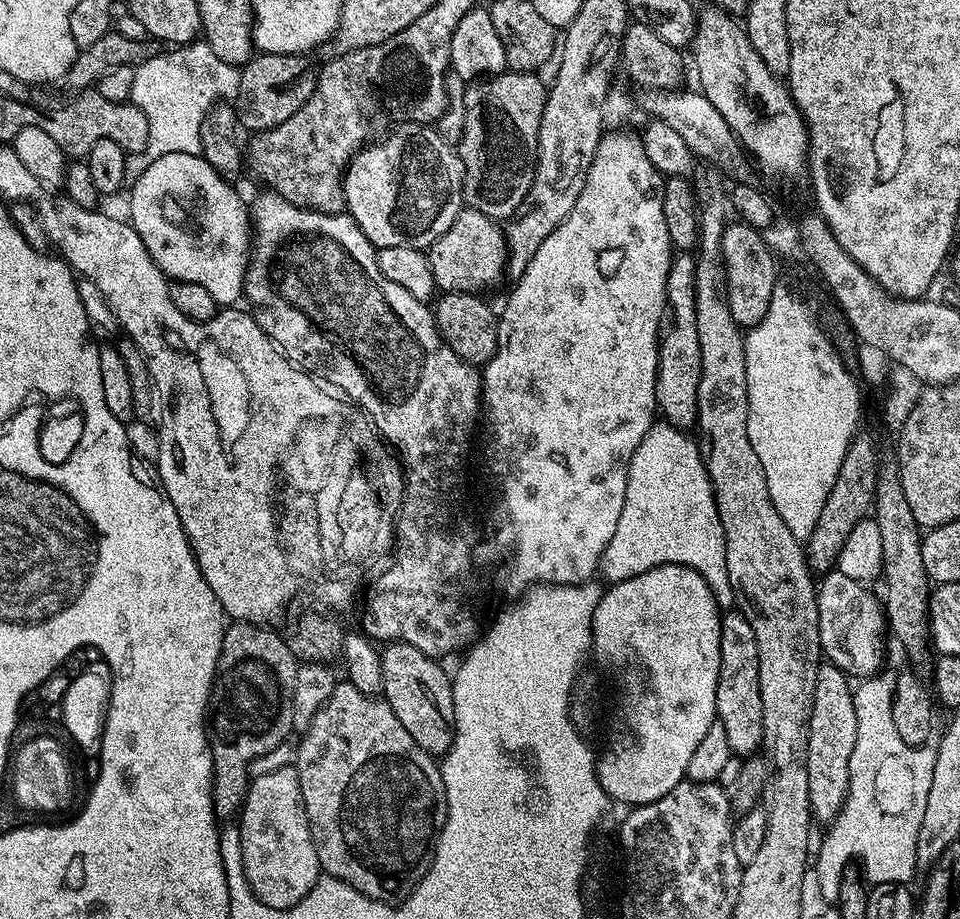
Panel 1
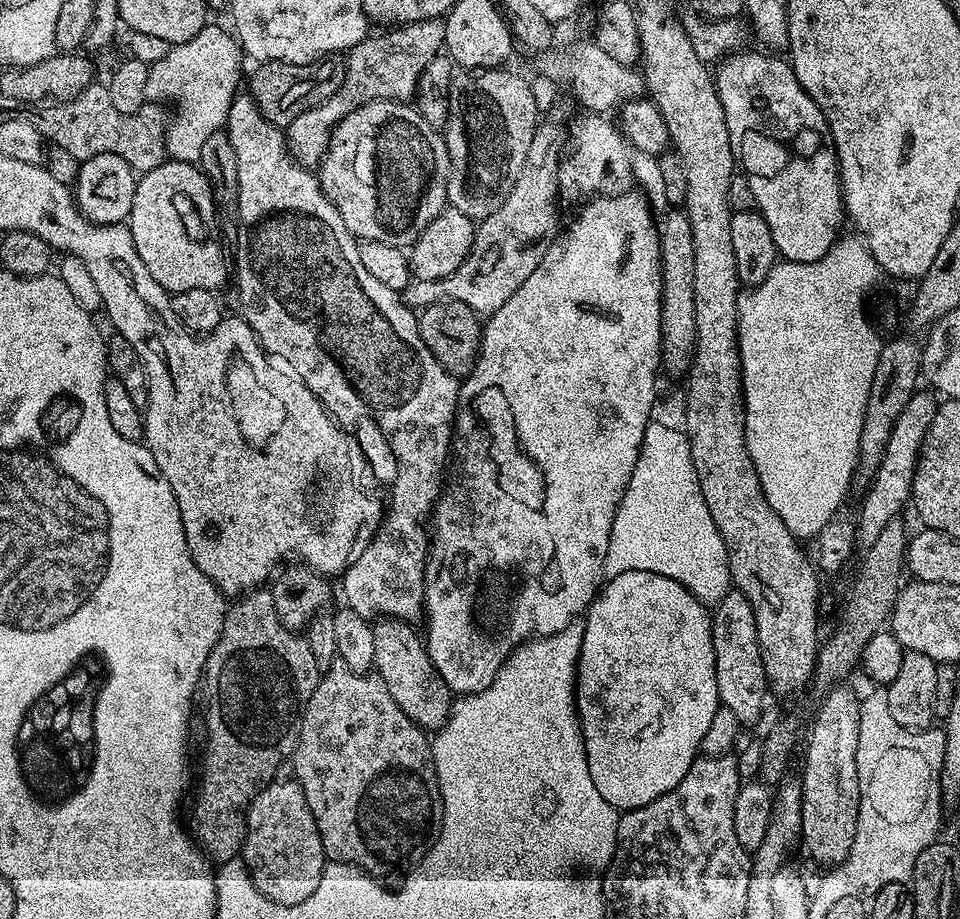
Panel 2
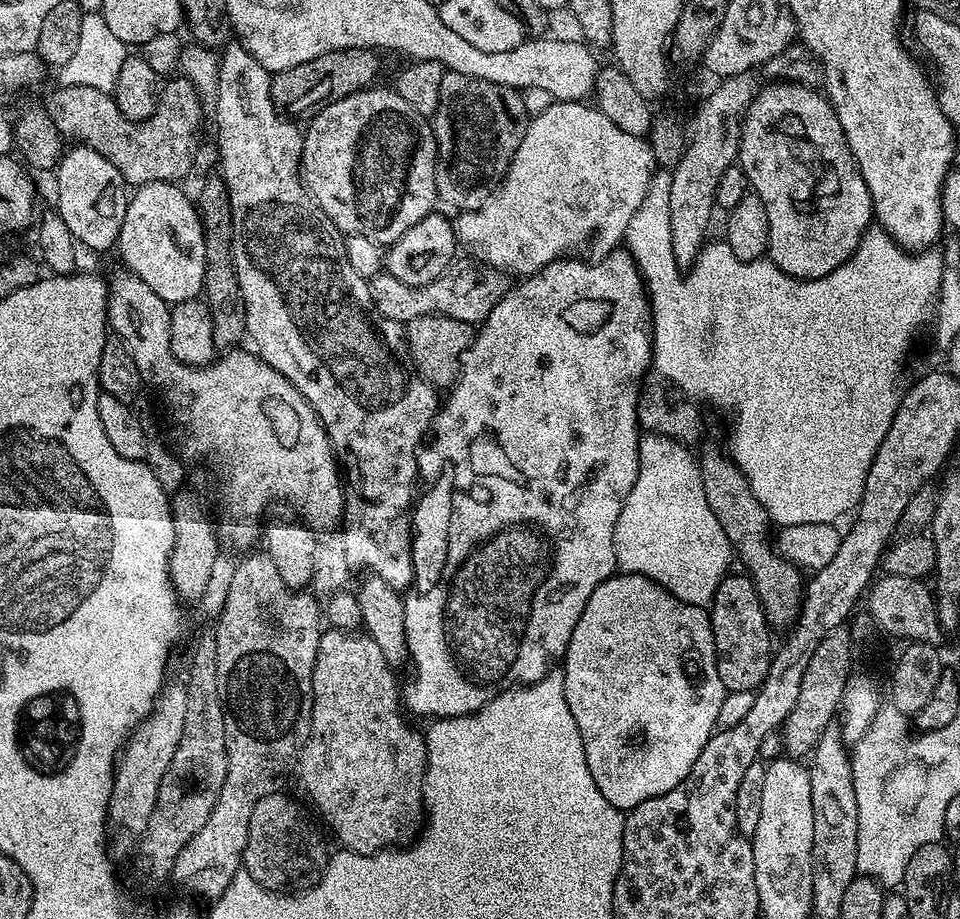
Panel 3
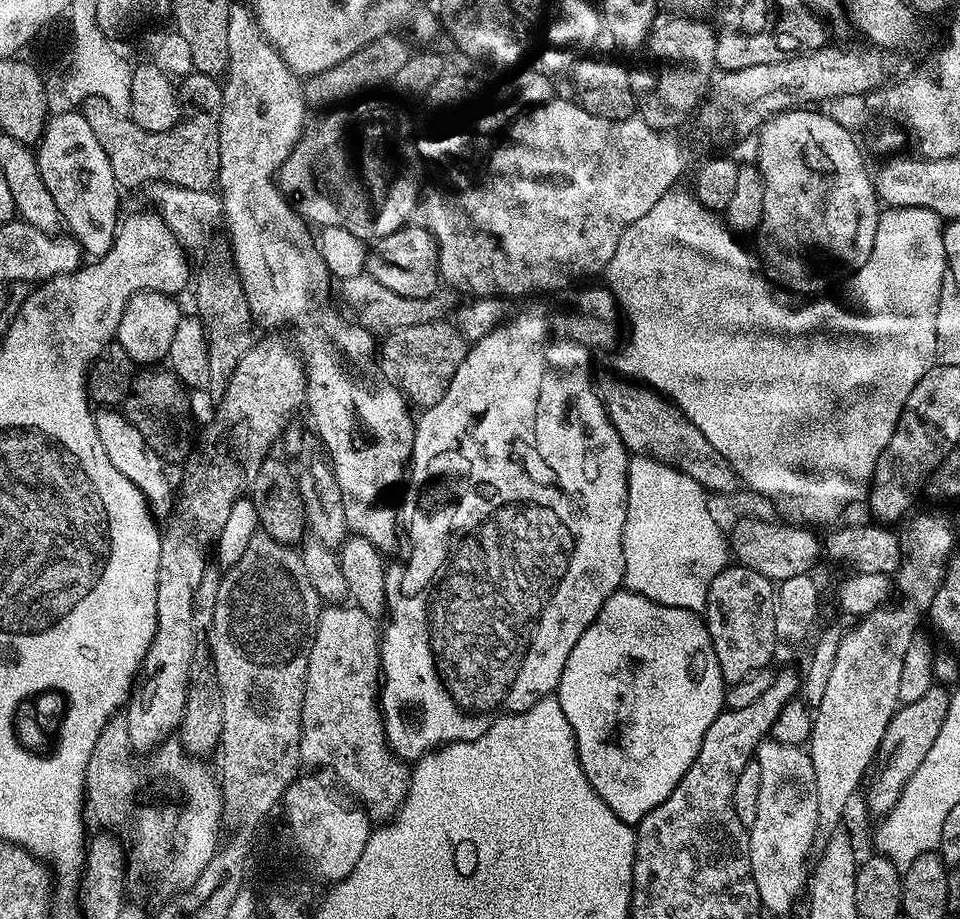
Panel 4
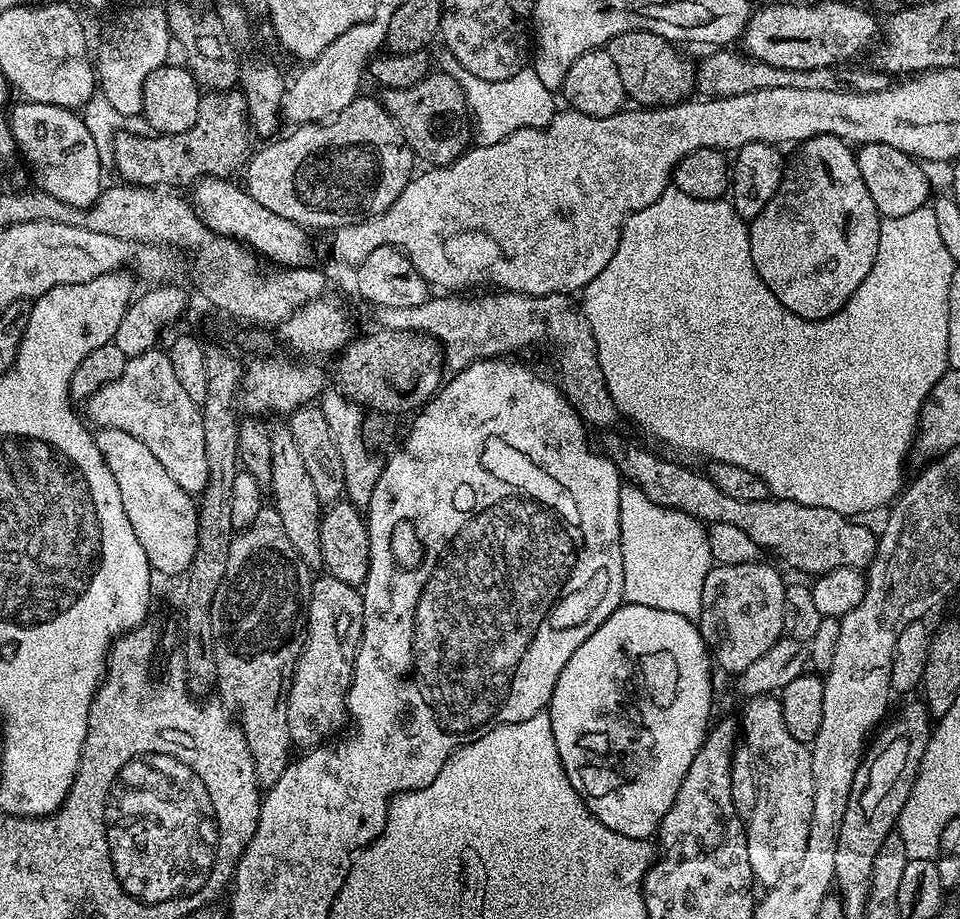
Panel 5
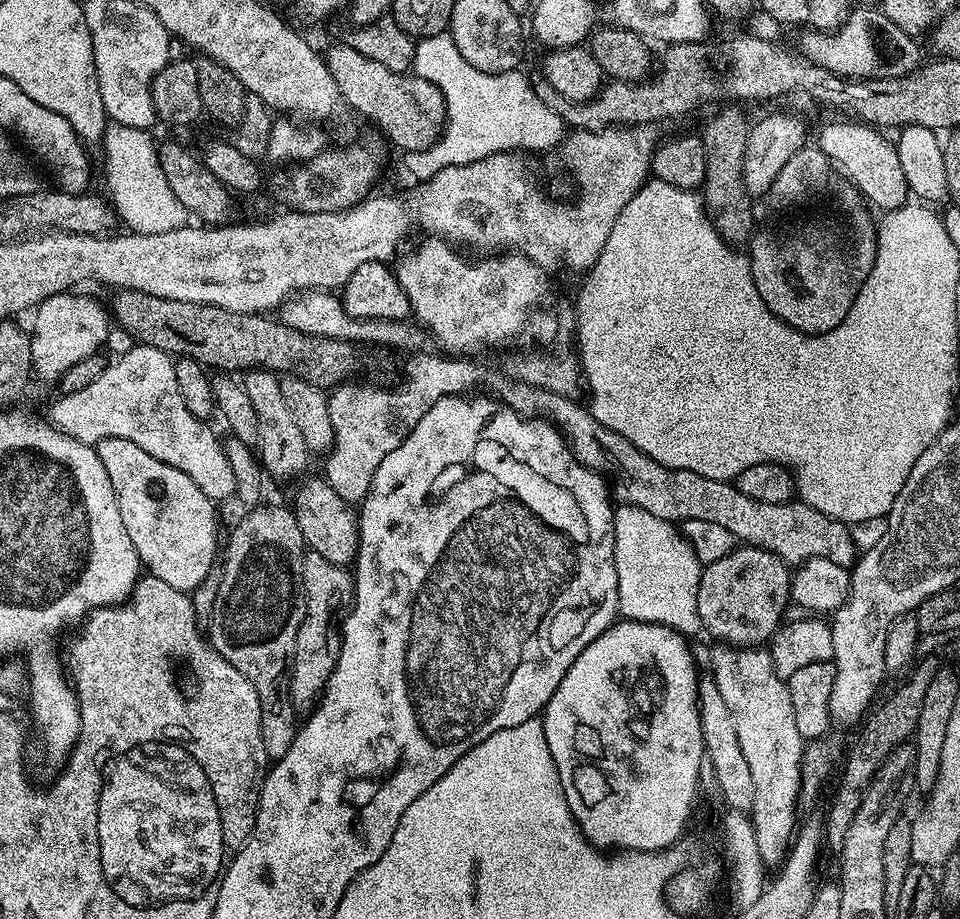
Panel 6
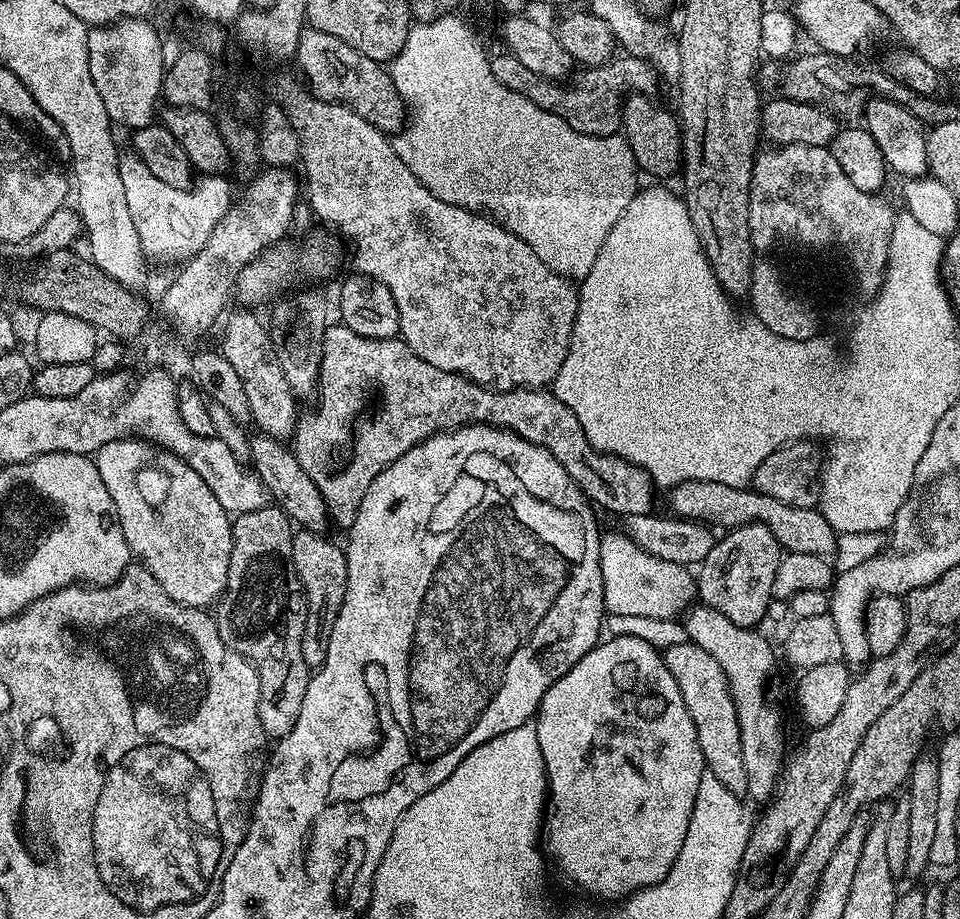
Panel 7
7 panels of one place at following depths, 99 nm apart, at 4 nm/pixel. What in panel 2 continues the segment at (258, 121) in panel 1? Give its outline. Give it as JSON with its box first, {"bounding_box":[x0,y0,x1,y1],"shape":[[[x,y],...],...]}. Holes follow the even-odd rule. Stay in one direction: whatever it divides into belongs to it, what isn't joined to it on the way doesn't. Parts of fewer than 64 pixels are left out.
{"bounding_box":[246,54,345,126],"shape":[[[340,54],[318,56],[309,64],[291,64],[281,60],[265,60],[257,63],[252,81],[246,88],[261,114],[277,126],[287,126],[306,110],[318,106],[333,96],[344,84],[345,57]]]}

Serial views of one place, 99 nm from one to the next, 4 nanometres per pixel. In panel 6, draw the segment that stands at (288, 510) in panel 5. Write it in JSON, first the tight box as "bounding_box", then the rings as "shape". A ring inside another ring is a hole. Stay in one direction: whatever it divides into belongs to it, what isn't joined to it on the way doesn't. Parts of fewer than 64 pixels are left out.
{"bounding_box":[242,370,310,480],"shape":[[[248,370],[243,373],[242,383],[246,394],[250,394],[250,403],[258,413],[258,449],[259,461],[263,471],[270,477],[277,476],[280,480],[288,480],[291,476],[299,477],[307,473],[310,453],[306,446],[306,438],[302,438],[302,430],[298,430],[290,409],[286,407],[286,398],[282,398],[281,377],[274,372]],[[305,471],[305,472],[304,472]],[[299,472],[304,472],[300,473]]]}

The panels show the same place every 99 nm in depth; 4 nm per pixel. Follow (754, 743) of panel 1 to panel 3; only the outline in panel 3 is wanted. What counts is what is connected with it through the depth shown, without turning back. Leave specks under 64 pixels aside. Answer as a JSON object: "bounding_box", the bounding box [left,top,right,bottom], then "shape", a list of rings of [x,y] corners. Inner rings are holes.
{"bounding_box":[710,574,774,692],"shape":[[[747,574],[725,576],[716,587],[710,615],[718,678],[722,678],[722,686],[730,692],[755,692],[766,678],[766,670],[770,670],[774,643],[771,636],[773,633],[752,579]]]}

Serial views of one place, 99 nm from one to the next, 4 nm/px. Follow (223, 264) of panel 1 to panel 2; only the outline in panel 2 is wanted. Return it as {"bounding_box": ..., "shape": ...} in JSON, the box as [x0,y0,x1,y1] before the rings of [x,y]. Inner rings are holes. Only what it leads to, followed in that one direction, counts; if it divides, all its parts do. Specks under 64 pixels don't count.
{"bounding_box":[126,158,230,294],"shape":[[[168,158],[154,170],[139,177],[134,206],[126,223],[136,239],[138,256],[142,262],[146,262],[146,270],[154,274],[154,282],[161,284],[169,294],[195,288],[220,290],[227,280],[229,283],[230,264],[224,261],[224,248],[216,233],[216,216],[218,209],[212,198],[212,186],[196,164]]]}

